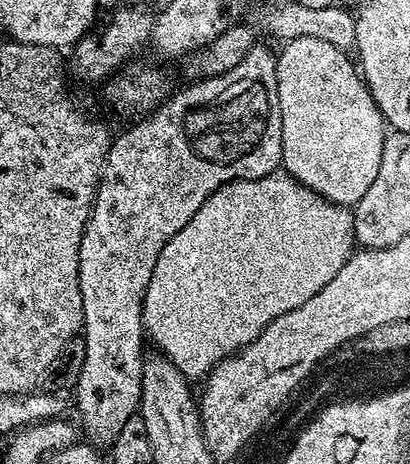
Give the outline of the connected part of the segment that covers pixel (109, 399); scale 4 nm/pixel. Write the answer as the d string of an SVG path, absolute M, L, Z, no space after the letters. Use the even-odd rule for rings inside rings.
M268 46L264 51L256 51L252 48L249 59L239 67L241 68L239 80L249 80L249 86L247 86L249 92L243 92L241 96L235 94L235 102L229 102L225 108L215 106L215 108L207 108L207 110L187 112L187 108L177 108L175 101L169 98L156 112L150 113L144 119L138 119L132 125L134 128L127 129L118 140L116 137L109 145L105 168L101 171L101 181L97 187L97 197L93 203L93 210L89 213L89 224L85 227L83 242L79 246L79 290L83 290L85 357L83 358L83 374L79 374L75 395L77 395L77 412L81 415L82 425L80 424L80 427L83 432L83 427L85 427L85 432L89 435L86 436L88 443L94 446L102 446L101 444L112 446L115 438L119 438L119 430L123 430L123 426L127 426L127 422L132 416L138 415L141 407L141 361L143 359L141 336L143 340L145 291L151 282L151 274L155 270L155 262L159 258L163 246L167 246L167 242L171 242L171 238L175 238L175 234L179 234L179 230L183 230L183 226L187 226L187 222L191 222L191 218L195 218L195 210L199 210L199 206L203 206L205 199L215 190L219 190L233 180L263 178L282 167L281 107L279 106L279 86L277 85L277 57L274 49Z

